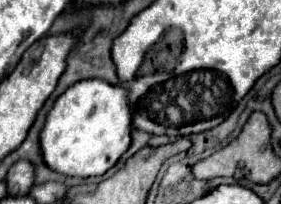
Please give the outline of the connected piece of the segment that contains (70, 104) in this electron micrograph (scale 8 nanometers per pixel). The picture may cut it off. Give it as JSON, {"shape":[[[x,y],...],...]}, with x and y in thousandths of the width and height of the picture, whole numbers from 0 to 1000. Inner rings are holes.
{"shape":[[[299,387],[242,426],[192,505],[142,652],[157,789],[178,828],[242,868],[370,858],[456,740],[470,701],[470,544],[456,446],[370,387]]]}

